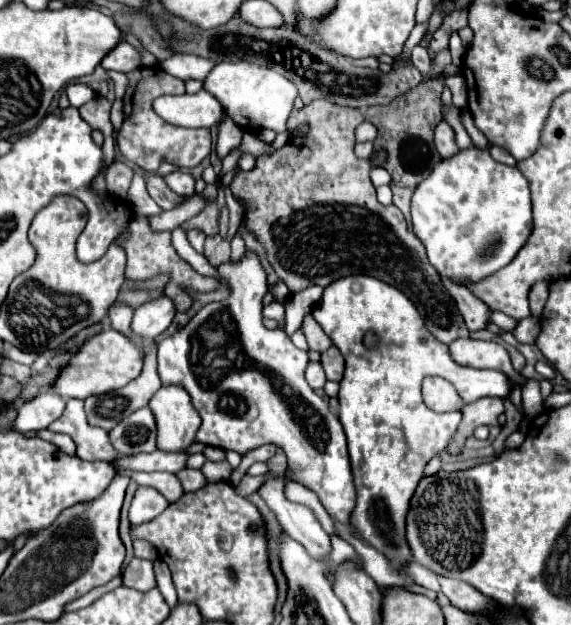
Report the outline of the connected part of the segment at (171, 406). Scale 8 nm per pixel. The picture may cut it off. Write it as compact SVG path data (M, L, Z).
M162 386L156 396L150 400L150 410L156 416L158 424L158 450L164 452L178 452L182 448L188 448L194 442L194 436L200 428L200 416L192 406L190 394L180 386Z

